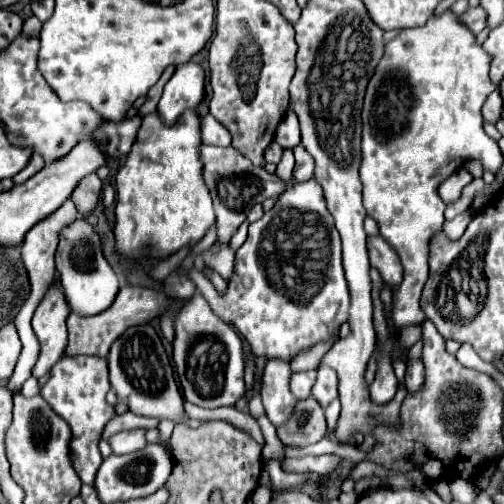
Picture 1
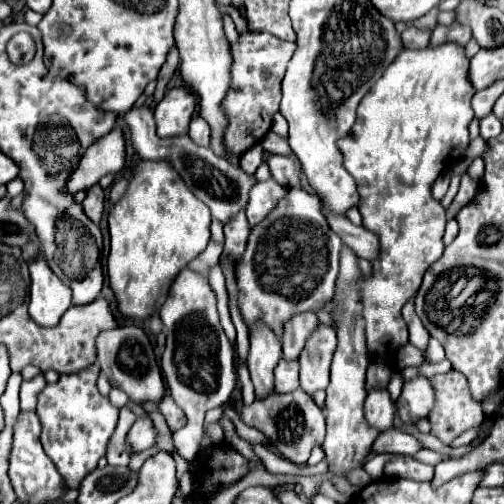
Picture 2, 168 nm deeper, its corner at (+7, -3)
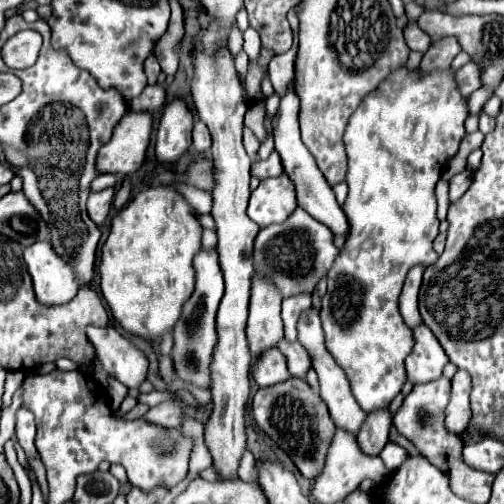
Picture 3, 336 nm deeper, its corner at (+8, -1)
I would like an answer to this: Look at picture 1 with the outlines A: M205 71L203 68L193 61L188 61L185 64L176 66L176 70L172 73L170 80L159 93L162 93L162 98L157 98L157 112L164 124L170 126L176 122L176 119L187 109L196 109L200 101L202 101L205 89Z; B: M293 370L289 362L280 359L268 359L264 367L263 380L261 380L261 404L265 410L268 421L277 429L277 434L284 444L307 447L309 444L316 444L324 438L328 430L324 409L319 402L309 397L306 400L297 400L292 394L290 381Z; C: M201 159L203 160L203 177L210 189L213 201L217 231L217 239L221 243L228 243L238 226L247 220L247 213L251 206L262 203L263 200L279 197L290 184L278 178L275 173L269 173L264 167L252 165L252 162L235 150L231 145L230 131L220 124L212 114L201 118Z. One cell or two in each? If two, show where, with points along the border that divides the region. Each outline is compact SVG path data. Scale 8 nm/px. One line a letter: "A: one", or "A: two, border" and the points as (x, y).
A: one
B: two, border (297, 400), (289, 418), (277, 429)
C: two, border (203, 144), (221, 147), (231, 145)

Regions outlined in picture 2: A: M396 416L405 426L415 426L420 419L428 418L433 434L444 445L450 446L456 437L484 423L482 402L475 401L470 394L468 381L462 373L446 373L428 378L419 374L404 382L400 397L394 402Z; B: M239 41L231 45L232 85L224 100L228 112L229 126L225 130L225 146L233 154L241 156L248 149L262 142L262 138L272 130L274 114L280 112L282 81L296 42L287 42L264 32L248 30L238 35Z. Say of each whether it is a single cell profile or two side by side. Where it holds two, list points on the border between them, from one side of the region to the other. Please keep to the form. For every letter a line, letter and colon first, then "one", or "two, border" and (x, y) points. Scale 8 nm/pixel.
A: two, border (430, 379), (435, 393), (435, 406), (428, 414), (428, 417)
B: one

